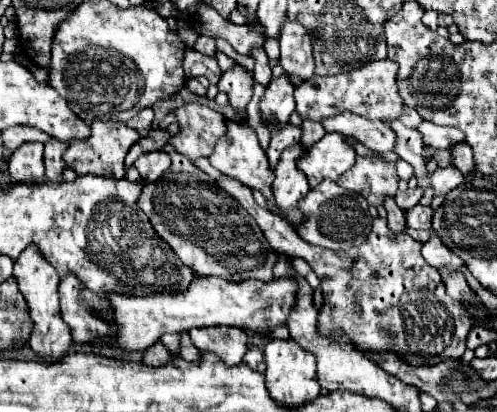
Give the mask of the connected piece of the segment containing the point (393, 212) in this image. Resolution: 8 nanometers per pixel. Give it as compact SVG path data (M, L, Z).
M394 199L386 201L386 211L388 211L388 227L396 233L406 231L406 215L402 209L398 209L398 205L394 205Z

